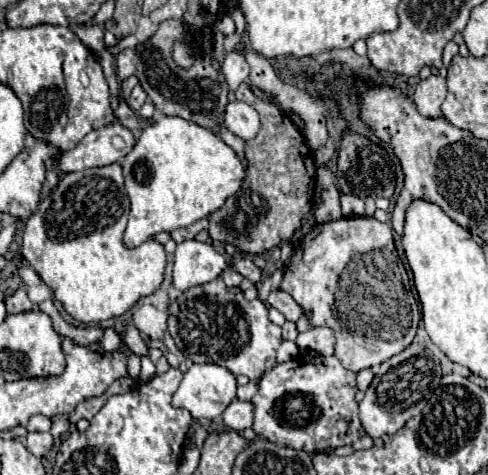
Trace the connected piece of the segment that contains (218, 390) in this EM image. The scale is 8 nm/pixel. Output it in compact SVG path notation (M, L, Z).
M192 363L184 373L184 379L174 393L172 405L176 409L186 409L194 419L216 419L236 397L236 379L226 367L216 367L216 363Z

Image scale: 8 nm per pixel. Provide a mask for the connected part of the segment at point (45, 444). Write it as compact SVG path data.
M28 433L26 435L26 449L34 453L36 457L44 457L52 447L52 435L50 433Z

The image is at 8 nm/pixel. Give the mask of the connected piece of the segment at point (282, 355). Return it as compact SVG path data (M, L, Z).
M284 341L278 349L278 359L276 361L282 363L282 361L288 361L288 359L294 359L296 355L298 355L298 347L292 341Z

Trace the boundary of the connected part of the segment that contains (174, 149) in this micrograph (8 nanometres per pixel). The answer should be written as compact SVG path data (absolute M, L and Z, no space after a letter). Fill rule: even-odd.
M158 115L158 123L140 133L134 149L122 161L124 185L130 199L130 219L124 245L134 249L160 231L192 225L220 209L240 189L246 175L236 153L212 131L180 117Z

